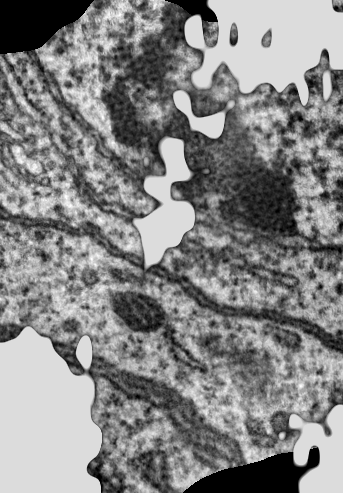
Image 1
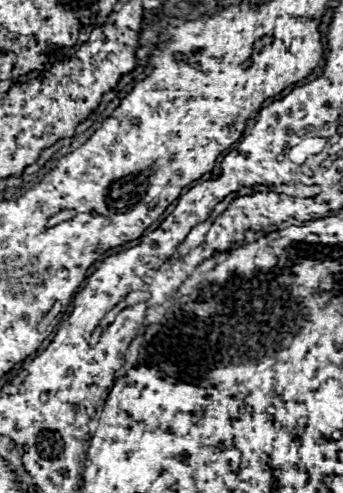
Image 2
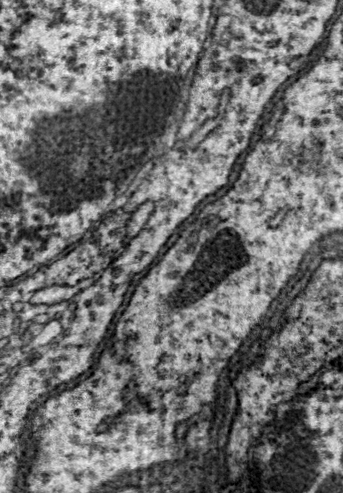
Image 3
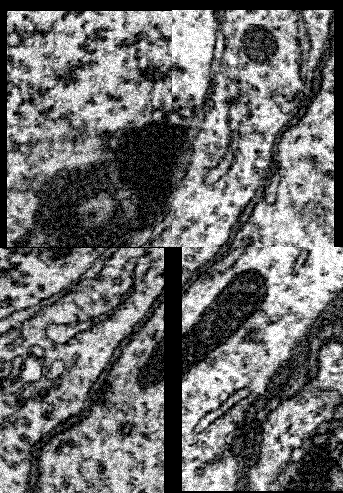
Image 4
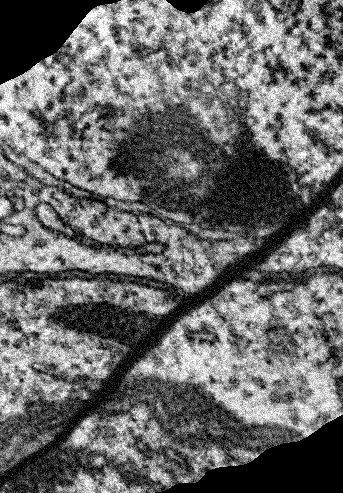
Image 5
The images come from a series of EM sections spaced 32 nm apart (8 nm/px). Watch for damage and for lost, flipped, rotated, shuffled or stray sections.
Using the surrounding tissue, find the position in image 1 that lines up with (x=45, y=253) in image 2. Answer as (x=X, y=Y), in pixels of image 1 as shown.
(x=222, y=358)

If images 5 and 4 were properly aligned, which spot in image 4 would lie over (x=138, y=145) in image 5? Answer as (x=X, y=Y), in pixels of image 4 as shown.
(x=64, y=237)

